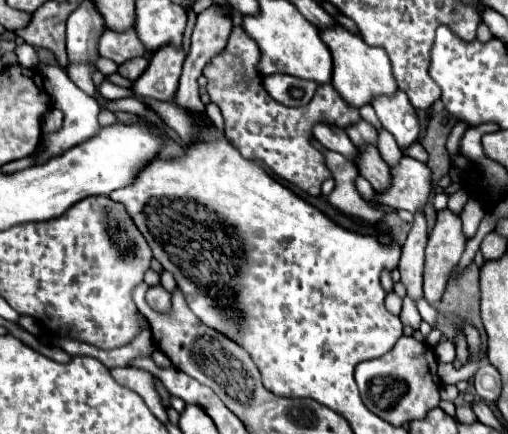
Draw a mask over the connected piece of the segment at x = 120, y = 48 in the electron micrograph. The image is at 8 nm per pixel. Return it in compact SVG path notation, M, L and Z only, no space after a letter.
M105 30L101 40L99 40L99 54L103 58L109 58L117 64L123 64L125 60L131 58L151 58L153 54L145 48L145 44L137 38L137 34L133 30L129 32L113 32L113 30Z

